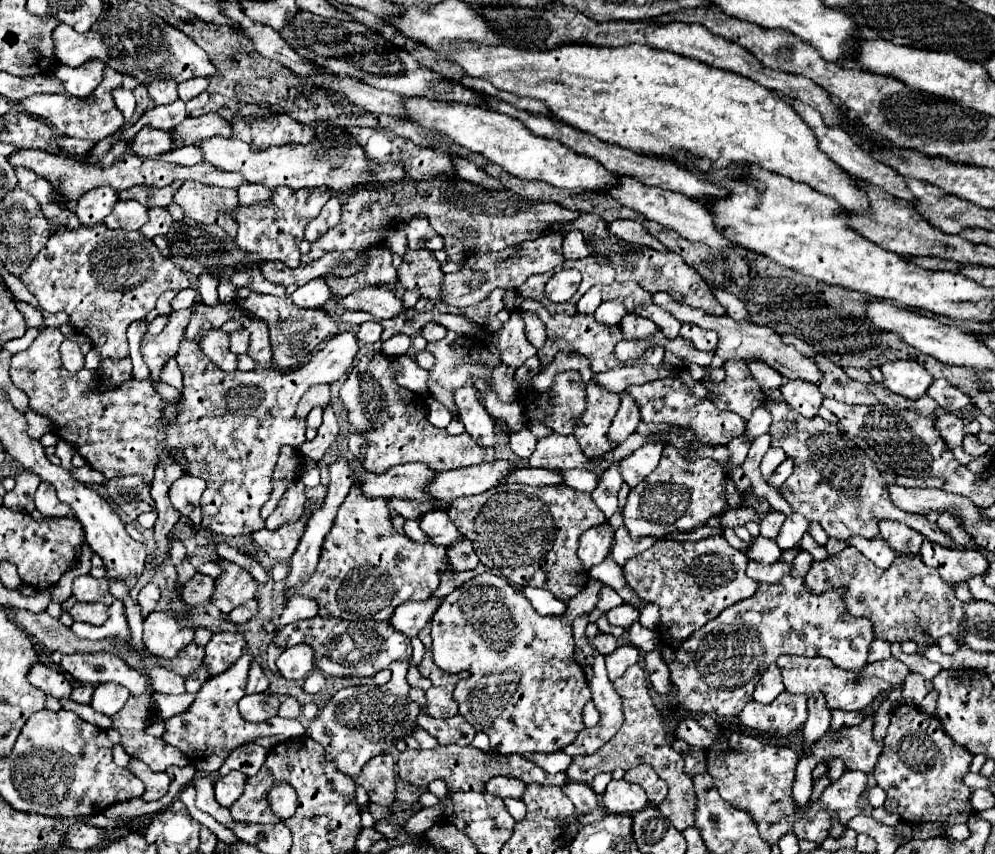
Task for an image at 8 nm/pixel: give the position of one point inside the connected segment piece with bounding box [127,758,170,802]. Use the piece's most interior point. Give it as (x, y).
(156, 783)

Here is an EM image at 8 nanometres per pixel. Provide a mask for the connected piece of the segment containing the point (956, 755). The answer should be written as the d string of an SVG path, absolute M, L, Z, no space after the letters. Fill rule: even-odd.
M902 704L892 710L882 756L872 774L876 776L878 786L888 794L884 806L898 812L904 822L958 824L966 822L974 812L970 806L972 790L962 784L962 776L968 772L970 762L972 754L942 732L942 724L936 716L924 714L916 706Z

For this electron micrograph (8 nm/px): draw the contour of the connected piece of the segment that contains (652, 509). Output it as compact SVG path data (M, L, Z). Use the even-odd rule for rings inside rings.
M666 444L656 470L650 472L638 486L630 490L628 502L622 508L624 528L628 530L632 540L644 536L668 538L676 532L690 534L694 532L694 528L704 526L710 516L722 516L728 510L726 500L730 500L730 510L740 508L748 494L752 494L752 490L736 490L736 484L730 480L730 476L722 472L716 460L702 458L690 462L684 456L680 456L680 452L672 444Z

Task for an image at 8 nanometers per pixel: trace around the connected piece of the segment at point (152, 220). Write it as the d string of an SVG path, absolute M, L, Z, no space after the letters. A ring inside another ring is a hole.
M150 208L148 222L140 228L140 232L142 232L142 236L152 240L158 234L166 234L170 226L172 226L172 216L164 208Z

